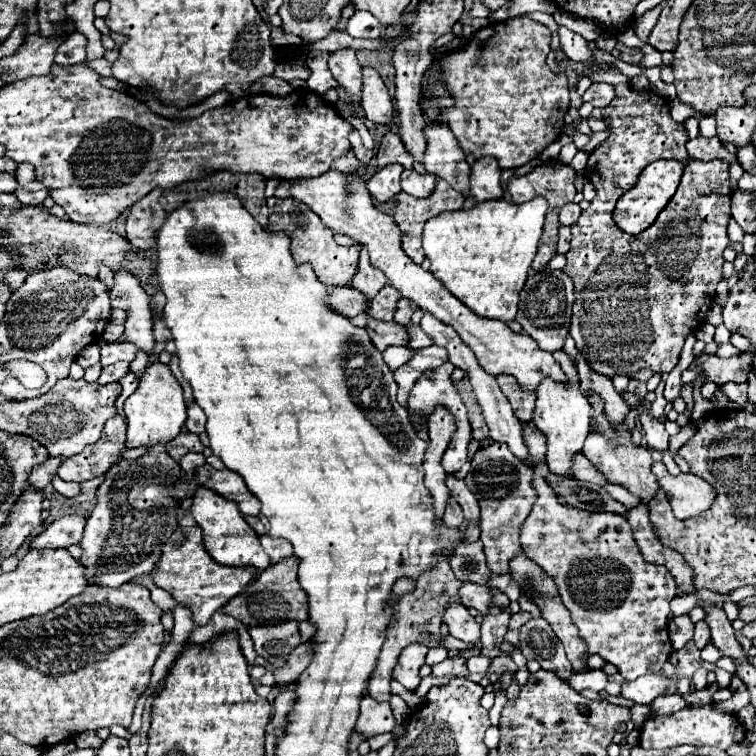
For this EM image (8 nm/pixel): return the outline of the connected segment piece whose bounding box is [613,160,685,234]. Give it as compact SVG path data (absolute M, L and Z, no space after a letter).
M657 160L657 162L649 164L641 172L639 182L629 192L625 192L621 196L621 200L617 202L617 208L613 212L613 218L615 218L617 226L621 230L625 230L627 234L639 234L645 228L649 228L649 224L655 222L657 214L667 206L669 198L673 198L677 186L679 186L683 168L685 168L685 162L681 162L681 165L675 165L672 160Z

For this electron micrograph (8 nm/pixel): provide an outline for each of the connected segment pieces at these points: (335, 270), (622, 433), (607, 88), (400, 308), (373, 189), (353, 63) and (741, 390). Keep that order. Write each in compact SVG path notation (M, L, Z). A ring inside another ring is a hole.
M269 198L269 232L285 232L291 234L291 254L297 264L311 264L317 280L325 282L327 286L351 286L353 276L357 274L357 260L359 260L359 246L339 246L333 240L333 232L321 222L321 218L305 204L297 204L293 198Z
M585 392L591 408L593 408L593 414L591 414L591 420L593 420L593 430L589 434L589 440L585 440L585 448L583 448L583 454L591 460L591 464L605 474L605 478L613 484L621 484L625 486L629 492L633 492L635 496L643 498L643 502L651 500L657 490L659 490L659 484L651 472L651 464L653 464L653 458L651 458L651 450L641 446L641 444L635 444L631 440L631 432L627 428L625 422L611 422L605 412L603 412L603 400L593 392Z
M591 84L591 88L581 96L583 102L591 102L597 108L605 108L615 98L615 90L611 84Z
M401 298L397 303L394 315L394 321L400 325L407 326L410 323L412 314L418 309L418 306L407 298Z
M399 164L385 166L383 170L377 170L377 174L367 182L367 190L373 196L373 200L377 200L377 204L385 204L395 194L401 192L401 186L399 186L401 172L403 168Z
M337 50L329 58L329 70L333 72L333 78L339 82L339 86L349 94L351 104L359 104L361 100L361 86L363 86L363 74L361 66L355 58L355 50Z
M729 382L729 384L725 384L725 386L721 386L721 390L733 400L733 402L737 402L739 406L745 406L749 400L747 400L747 384L733 384L733 382Z

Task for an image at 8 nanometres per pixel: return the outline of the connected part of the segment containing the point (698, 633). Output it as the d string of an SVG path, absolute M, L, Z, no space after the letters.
M701 620L701 622L697 622L697 624L695 624L695 636L693 636L693 640L695 640L695 646L697 646L699 650L703 650L703 648L711 642L709 626L707 626L707 622L705 622L705 620Z

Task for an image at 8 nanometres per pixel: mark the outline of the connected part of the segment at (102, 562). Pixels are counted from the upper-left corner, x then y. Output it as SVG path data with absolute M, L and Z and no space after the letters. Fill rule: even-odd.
M179 434L169 444L151 446L149 454L145 454L137 460L119 460L117 464L113 464L109 468L107 480L97 490L97 506L91 512L91 516L87 518L85 532L79 542L79 546L83 548L79 562L85 568L85 578L89 584L107 586L107 588L123 586L135 576L149 574L155 568L157 560L161 558L161 546L177 528L177 502L173 500L173 492L175 492L177 480L181 476L179 464L171 456L167 456L167 446L185 446L193 452L203 452L203 448L205 448L197 434Z

